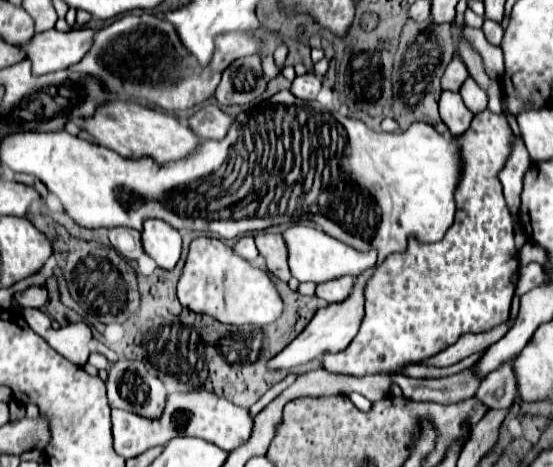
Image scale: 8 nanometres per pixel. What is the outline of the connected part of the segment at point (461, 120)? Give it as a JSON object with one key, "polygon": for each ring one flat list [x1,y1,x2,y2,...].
{"polygon":[[442,92,440,96,440,118,448,126,452,134,462,134,468,130,468,124,472,122,472,112,462,102,462,96,458,92]]}

